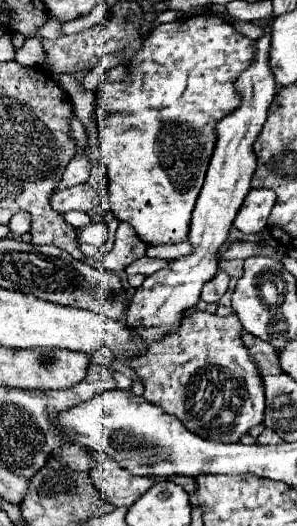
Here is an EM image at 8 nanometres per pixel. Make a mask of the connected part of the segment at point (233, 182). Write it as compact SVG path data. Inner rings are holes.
M267 26L265 36L257 40L257 58L247 68L247 72L243 72L237 80L237 90L243 96L241 108L237 108L235 112L231 112L227 118L223 118L217 124L217 148L211 156L205 184L201 188L201 194L197 198L191 224L189 224L189 242L193 246L191 254L181 256L173 260L169 266L147 276L145 282L135 290L131 298L125 320L127 320L127 326L135 330L143 338L145 344L159 342L167 334L177 332L181 318L185 316L185 310L197 306L203 284L215 278L217 274L217 266L219 266L217 254L221 252L221 246L227 242L229 230L239 212L239 206L251 190L251 176L257 166L257 158L251 152L253 140L257 140L257 134L261 132L267 120L267 110L275 96L273 74L267 68L269 34L271 34L271 26Z

